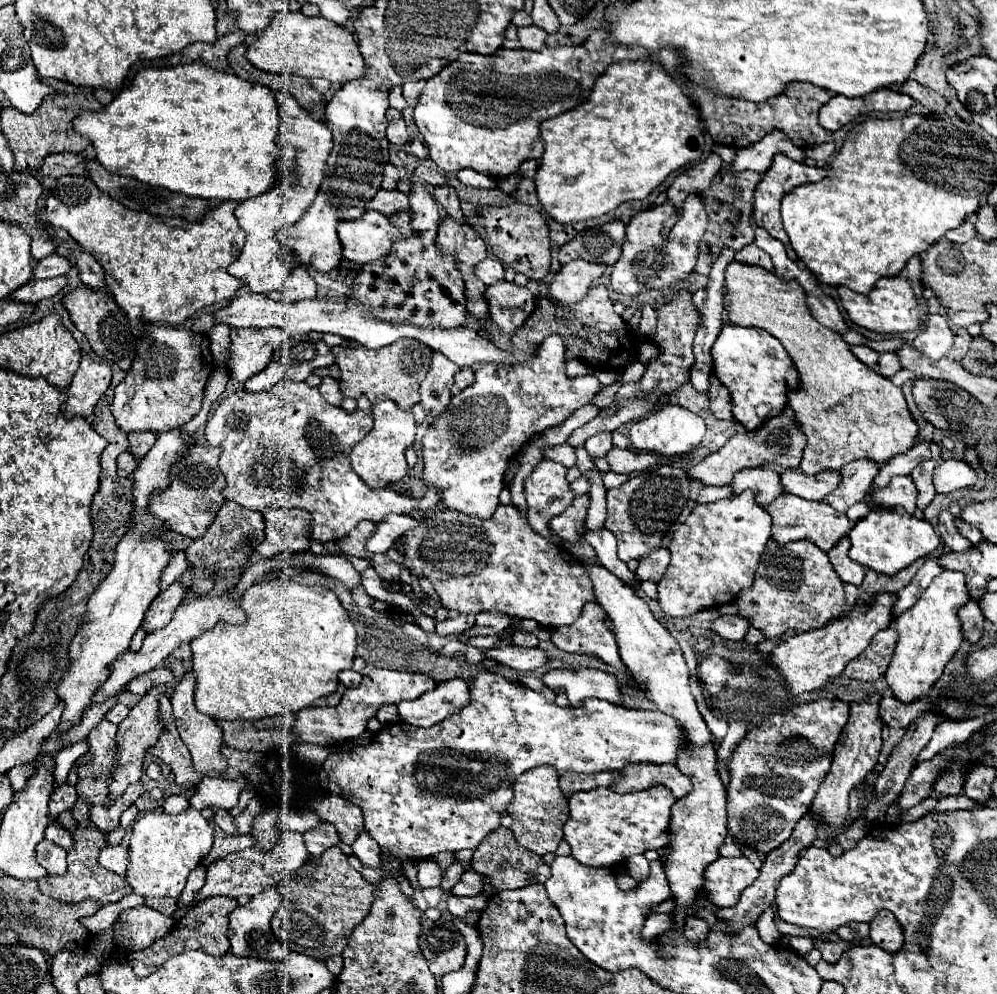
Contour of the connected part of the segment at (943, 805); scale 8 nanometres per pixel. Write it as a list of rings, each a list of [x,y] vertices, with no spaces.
[[[961,794],[957,797],[949,796],[940,799],[935,807],[935,811],[970,810],[980,805],[980,803],[969,799],[965,794]]]

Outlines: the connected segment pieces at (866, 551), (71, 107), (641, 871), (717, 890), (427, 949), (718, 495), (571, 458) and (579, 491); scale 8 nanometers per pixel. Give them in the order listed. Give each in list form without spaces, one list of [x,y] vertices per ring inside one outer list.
[[[873,509],[865,519],[855,523],[855,527],[849,531],[849,539],[849,559],[885,575],[899,573],[915,559],[935,551],[941,543],[929,521],[917,519],[915,515],[897,509]]]
[[[89,93],[89,99],[79,95],[71,101],[67,95],[51,95],[49,99],[45,99],[45,103],[41,103],[41,107],[33,115],[25,115],[15,109],[3,109],[1,111],[1,131],[7,139],[9,149],[15,155],[15,169],[17,171],[39,169],[43,165],[43,159],[51,153],[85,151],[91,145],[91,141],[73,129],[73,119],[79,117],[83,111],[101,111],[101,109],[103,105],[91,93]]]
[[[635,855],[627,859],[627,871],[635,881],[645,881],[649,875],[649,861],[643,855]]]
[[[719,857],[705,869],[701,893],[717,907],[735,907],[739,895],[759,877],[759,871],[747,857]]]
[[[445,917],[439,921],[429,921],[429,919],[423,921],[419,945],[435,977],[443,977],[451,971],[457,971],[465,963],[467,955],[465,939],[453,925],[453,921]]]
[[[729,485],[725,487],[703,487],[699,497],[697,497],[697,503],[709,503],[709,501],[719,501],[719,499],[725,499],[729,497],[731,491],[729,491]]]
[[[561,443],[561,445],[555,445],[555,447],[545,447],[543,449],[543,455],[549,457],[551,461],[557,461],[565,467],[573,467],[575,465],[575,451],[569,443]]]
[[[581,473],[569,487],[571,487],[571,491],[575,493],[575,497],[581,497],[581,495],[587,495],[587,493],[589,493],[591,483],[589,483],[589,477],[587,477],[585,473]]]

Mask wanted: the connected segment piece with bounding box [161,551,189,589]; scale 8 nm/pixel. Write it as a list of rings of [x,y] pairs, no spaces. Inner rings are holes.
[[[179,551],[179,555],[175,555],[173,563],[165,569],[165,575],[161,579],[161,589],[165,589],[167,585],[171,585],[179,575],[183,575],[185,571],[189,569],[189,563],[187,563],[187,557],[185,557],[185,551]]]

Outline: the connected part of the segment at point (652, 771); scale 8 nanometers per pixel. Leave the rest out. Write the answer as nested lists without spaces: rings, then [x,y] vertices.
[[[629,763],[619,771],[619,777],[613,779],[611,791],[615,793],[633,793],[633,791],[645,791],[655,785],[665,785],[675,799],[681,799],[687,795],[693,785],[689,777],[685,777],[675,765],[663,763]]]

